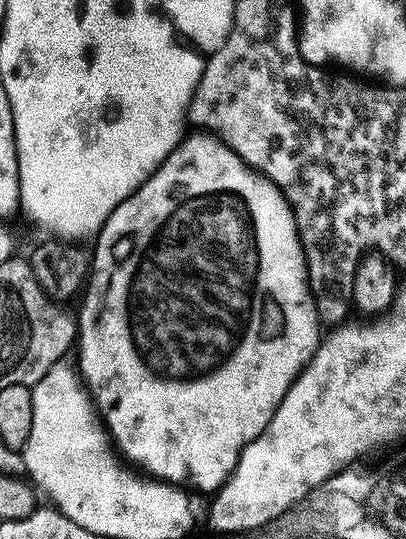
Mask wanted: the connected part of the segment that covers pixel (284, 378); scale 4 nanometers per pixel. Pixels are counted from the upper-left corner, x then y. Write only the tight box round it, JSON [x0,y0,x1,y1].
[78,138,322,493]

